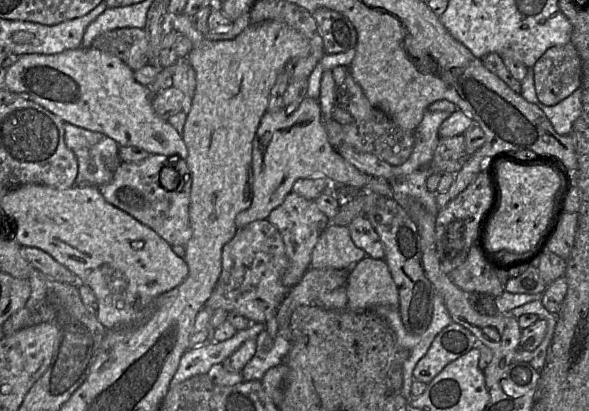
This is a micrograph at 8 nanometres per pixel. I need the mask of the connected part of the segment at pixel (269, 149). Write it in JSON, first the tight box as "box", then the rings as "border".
{"box":[236,96,393,228],"border":[[[306,96],[292,112],[284,108],[276,112],[266,111],[253,139],[251,204],[237,213],[236,228],[266,219],[292,191],[296,180],[317,177],[324,177],[334,185],[343,185],[337,187],[372,191],[386,198],[392,198],[393,195],[388,181],[359,171],[330,145],[318,100]]]}

